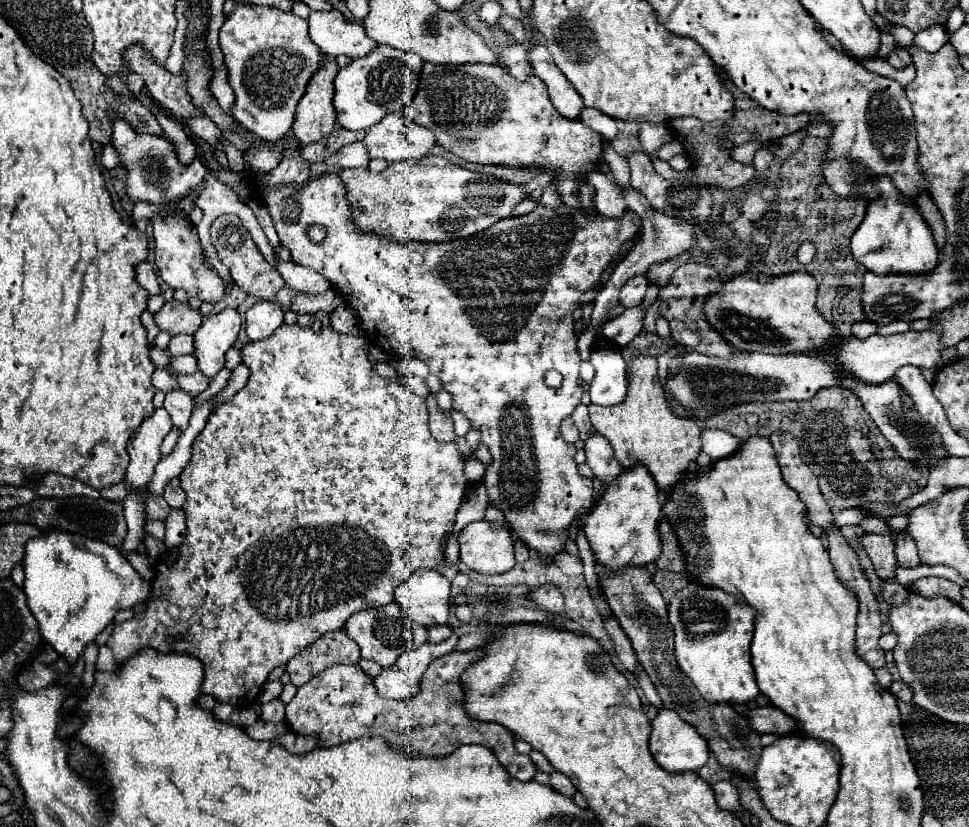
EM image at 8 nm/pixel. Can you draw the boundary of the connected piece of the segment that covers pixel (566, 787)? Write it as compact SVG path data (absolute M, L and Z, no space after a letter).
M552 772L552 774L550 774L550 786L552 786L556 792L564 794L564 796L574 796L574 792L576 792L576 788L574 788L572 782L568 780L568 776L564 776L564 774L560 774L560 772Z

